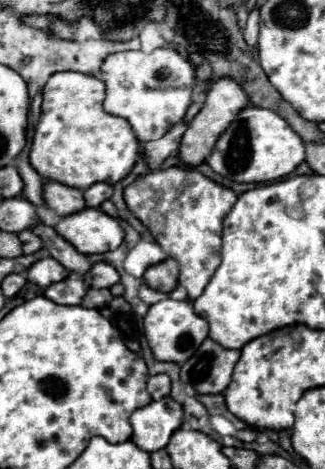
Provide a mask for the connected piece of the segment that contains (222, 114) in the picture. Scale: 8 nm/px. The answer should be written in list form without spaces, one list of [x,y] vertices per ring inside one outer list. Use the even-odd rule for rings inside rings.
[[[229,77],[217,79],[217,81],[213,83],[213,87],[209,89],[209,93],[207,93],[207,99],[205,99],[203,109],[201,109],[201,111],[195,115],[195,119],[189,123],[189,127],[187,127],[187,131],[185,131],[185,135],[183,135],[183,139],[181,139],[179,159],[181,159],[187,167],[197,167],[197,165],[201,165],[201,163],[209,157],[209,153],[211,153],[215,141],[219,139],[219,135],[229,127],[229,123],[237,117],[237,113],[239,113],[245,105],[249,105],[249,99],[247,99],[245,91],[243,91],[233,79],[229,79]]]

